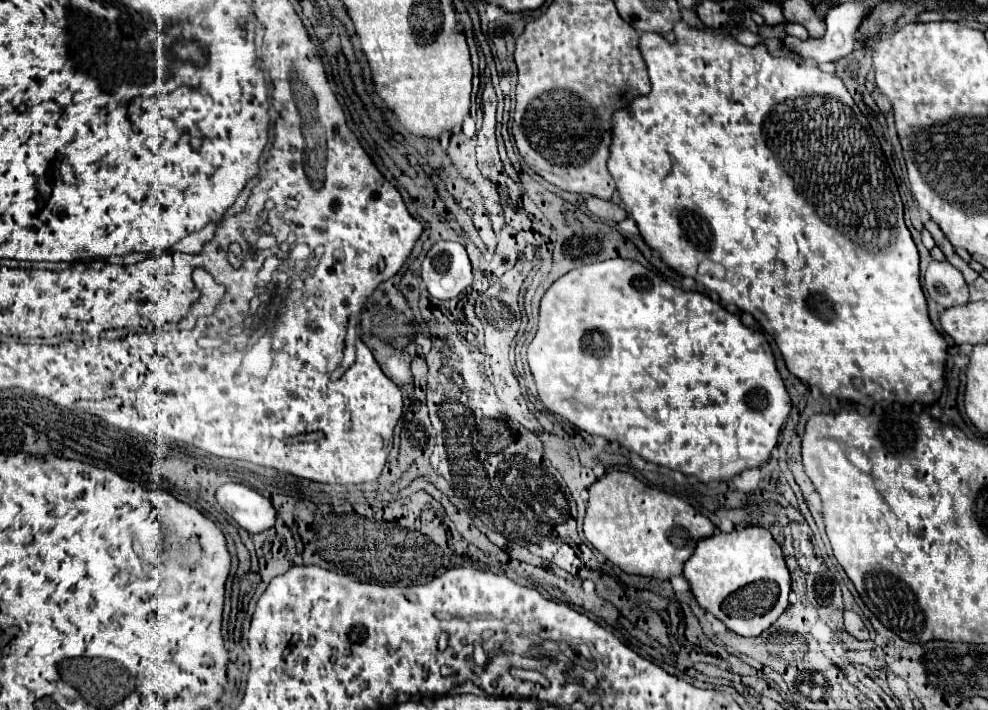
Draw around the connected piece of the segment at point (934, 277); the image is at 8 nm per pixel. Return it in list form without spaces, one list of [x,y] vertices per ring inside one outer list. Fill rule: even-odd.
[[[930,261],[924,275],[926,293],[944,309],[968,303],[968,285],[958,269],[950,263]]]

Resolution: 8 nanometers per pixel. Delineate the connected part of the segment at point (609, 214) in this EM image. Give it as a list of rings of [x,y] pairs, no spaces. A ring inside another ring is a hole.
[[[588,197],[586,199],[586,207],[592,215],[600,217],[600,219],[606,219],[606,221],[622,221],[626,219],[626,211],[620,209],[618,205],[610,203],[610,201],[604,201],[604,199],[598,199],[598,197]]]

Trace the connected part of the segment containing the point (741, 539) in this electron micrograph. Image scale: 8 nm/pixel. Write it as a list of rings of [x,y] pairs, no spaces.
[[[746,527],[742,531],[732,533],[718,533],[708,539],[702,539],[694,551],[694,557],[684,563],[684,577],[692,585],[692,595],[696,597],[698,605],[712,615],[716,615],[724,625],[742,635],[742,637],[756,637],[766,631],[788,607],[790,595],[790,573],[786,561],[782,557],[780,545],[772,539],[770,531],[762,527]]]

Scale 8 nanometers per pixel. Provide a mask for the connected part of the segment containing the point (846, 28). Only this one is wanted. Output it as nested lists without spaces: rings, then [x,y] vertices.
[[[842,3],[826,13],[826,35],[822,39],[809,38],[801,41],[787,35],[783,44],[802,57],[816,59],[820,63],[838,61],[854,51],[856,25],[860,25],[866,11],[866,3]]]

